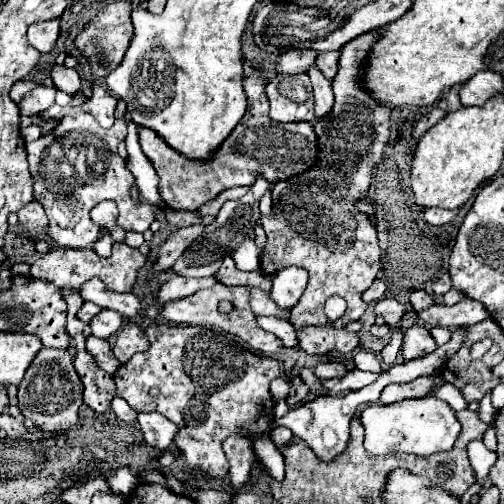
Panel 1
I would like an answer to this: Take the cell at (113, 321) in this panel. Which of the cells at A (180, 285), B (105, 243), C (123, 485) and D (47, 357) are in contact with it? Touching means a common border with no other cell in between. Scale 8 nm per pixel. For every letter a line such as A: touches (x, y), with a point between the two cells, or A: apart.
A: apart
B: apart
C: apart
D: apart

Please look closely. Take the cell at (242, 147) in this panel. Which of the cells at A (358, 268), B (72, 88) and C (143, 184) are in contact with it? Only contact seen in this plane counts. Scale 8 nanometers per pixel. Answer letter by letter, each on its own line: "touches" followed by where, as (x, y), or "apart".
A: touches (309, 166)
B: apart
C: touches (153, 167)

